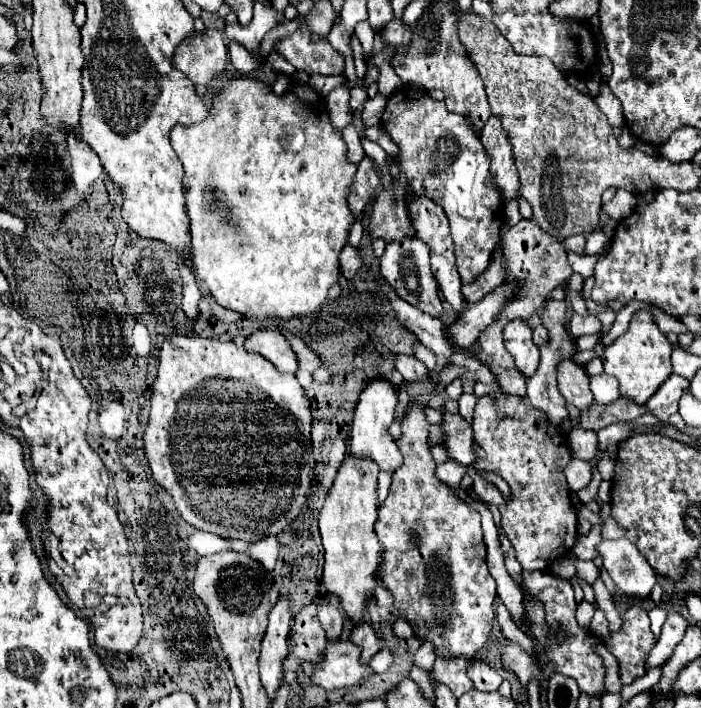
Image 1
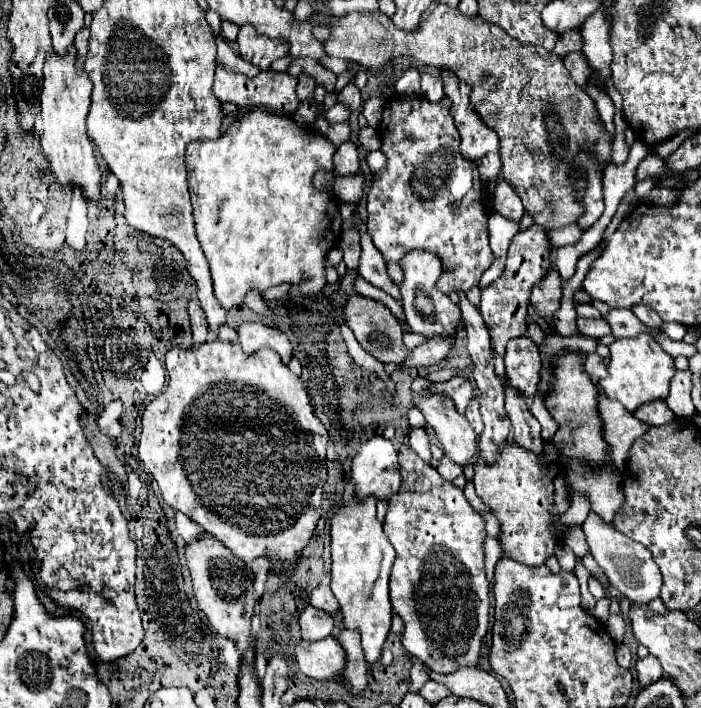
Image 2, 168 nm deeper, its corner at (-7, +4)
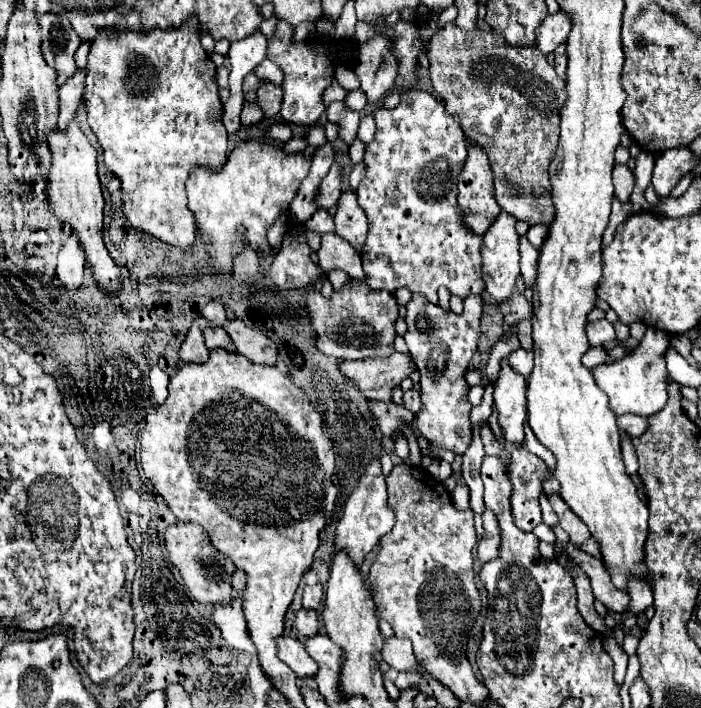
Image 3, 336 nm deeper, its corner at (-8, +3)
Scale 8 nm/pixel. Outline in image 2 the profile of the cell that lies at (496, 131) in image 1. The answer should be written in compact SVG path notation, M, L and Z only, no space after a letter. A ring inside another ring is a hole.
M499 175L497 185L495 185L495 193L493 193L493 207L497 213L501 213L503 217L515 219L519 221L523 215L523 203L519 199L519 195L515 193L515 189L505 181L503 175Z

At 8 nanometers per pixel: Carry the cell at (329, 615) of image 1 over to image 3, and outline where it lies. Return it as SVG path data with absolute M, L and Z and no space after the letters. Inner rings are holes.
M320 584L316 586L306 586L304 588L304 596L302 596L302 606L304 608L312 608L318 610L322 606L322 598L324 598L324 590Z

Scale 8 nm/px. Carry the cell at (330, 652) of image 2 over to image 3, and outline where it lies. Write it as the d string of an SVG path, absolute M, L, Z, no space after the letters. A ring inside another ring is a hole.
M280 636L280 638L276 638L276 646L278 646L278 658L284 664L288 664L298 678L316 674L318 664L304 652L304 644L300 640Z

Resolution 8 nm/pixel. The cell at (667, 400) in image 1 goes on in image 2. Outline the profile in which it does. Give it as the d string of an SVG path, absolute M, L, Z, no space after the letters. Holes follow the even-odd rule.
M657 399L657 401L651 401L651 403L643 403L643 407L639 407L633 415L637 419L645 421L647 425L653 425L653 427L671 423L675 419L675 413L669 409L669 405L667 405L665 399Z

